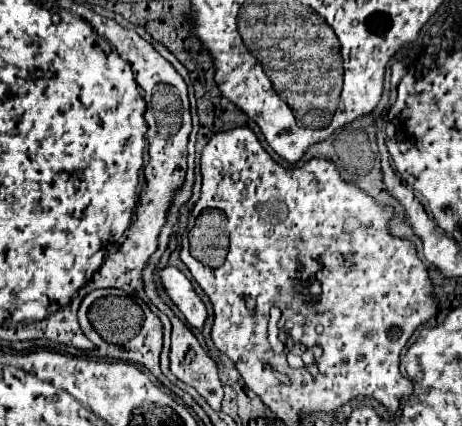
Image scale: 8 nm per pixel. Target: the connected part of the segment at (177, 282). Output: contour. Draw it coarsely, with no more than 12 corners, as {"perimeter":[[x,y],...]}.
{"perimeter":[[177,267],[161,281],[187,323],[201,329],[207,309],[191,281]]}

